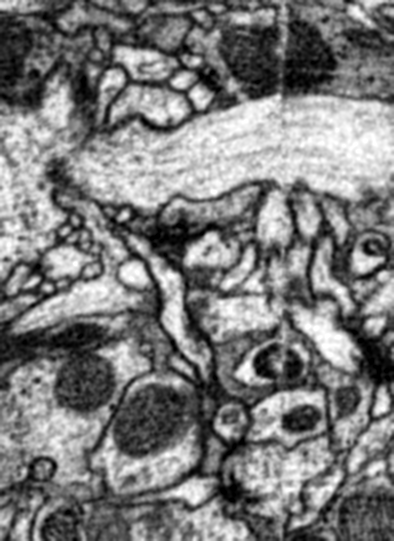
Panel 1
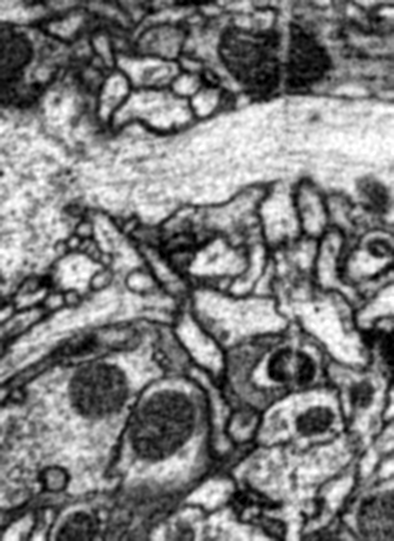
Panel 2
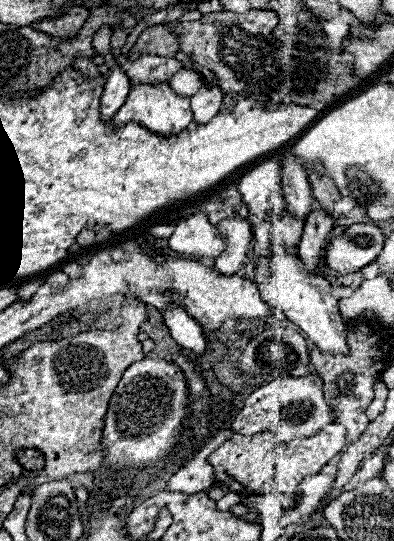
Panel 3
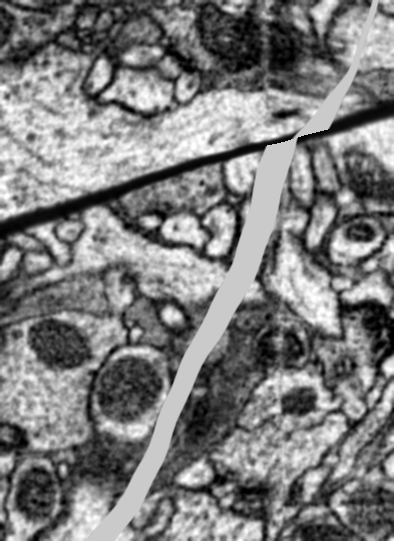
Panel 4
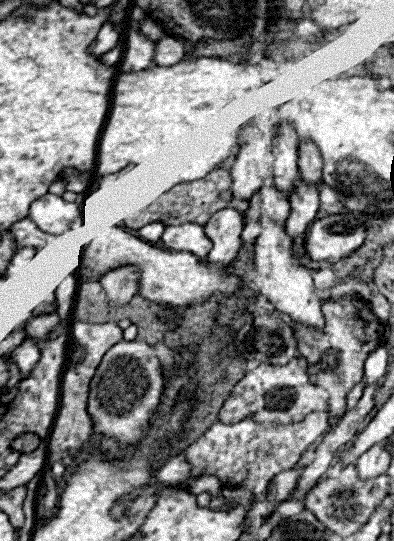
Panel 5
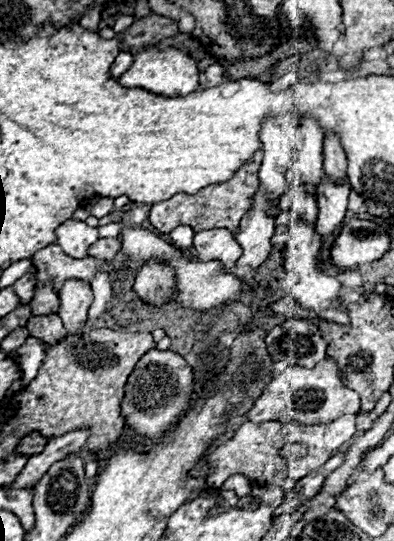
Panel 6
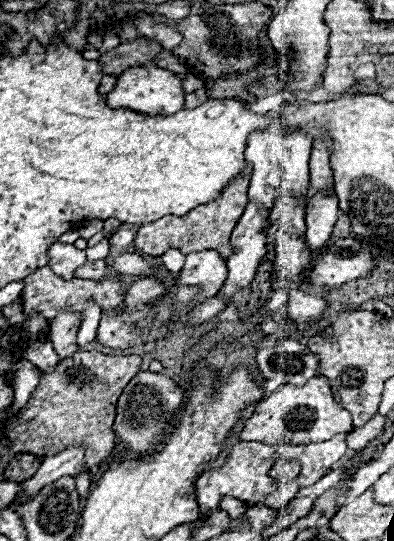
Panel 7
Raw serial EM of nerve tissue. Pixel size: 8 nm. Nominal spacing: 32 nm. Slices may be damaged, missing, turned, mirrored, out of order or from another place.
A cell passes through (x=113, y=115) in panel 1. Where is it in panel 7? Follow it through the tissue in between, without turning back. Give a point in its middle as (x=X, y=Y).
(x=153, y=91)

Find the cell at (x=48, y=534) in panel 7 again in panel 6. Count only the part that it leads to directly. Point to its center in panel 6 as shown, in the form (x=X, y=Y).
(x=61, y=497)

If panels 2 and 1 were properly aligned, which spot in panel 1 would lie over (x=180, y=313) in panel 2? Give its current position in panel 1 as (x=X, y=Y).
(x=170, y=307)

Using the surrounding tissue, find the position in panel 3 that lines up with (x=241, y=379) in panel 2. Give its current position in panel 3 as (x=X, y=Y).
(x=224, y=365)

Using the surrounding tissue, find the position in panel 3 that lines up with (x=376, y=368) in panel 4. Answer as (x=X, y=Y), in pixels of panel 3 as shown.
(x=378, y=380)

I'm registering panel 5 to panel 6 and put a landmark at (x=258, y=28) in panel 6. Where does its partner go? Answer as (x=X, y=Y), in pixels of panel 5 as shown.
(x=221, y=8)

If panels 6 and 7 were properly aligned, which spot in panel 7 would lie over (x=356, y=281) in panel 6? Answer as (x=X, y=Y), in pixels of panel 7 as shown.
(x=346, y=299)

